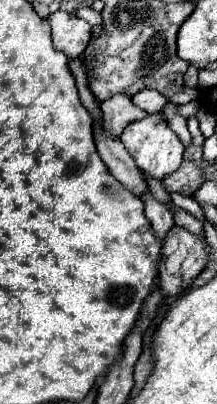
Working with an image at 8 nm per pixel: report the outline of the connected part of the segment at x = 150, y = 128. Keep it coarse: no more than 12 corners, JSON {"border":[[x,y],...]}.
{"border":[[149,114],[121,136],[139,170],[163,180],[181,166],[185,146]]}

